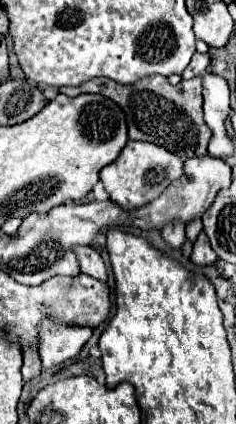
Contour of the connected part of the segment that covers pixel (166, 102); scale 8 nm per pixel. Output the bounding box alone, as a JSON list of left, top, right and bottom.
[60,75,212,159]

